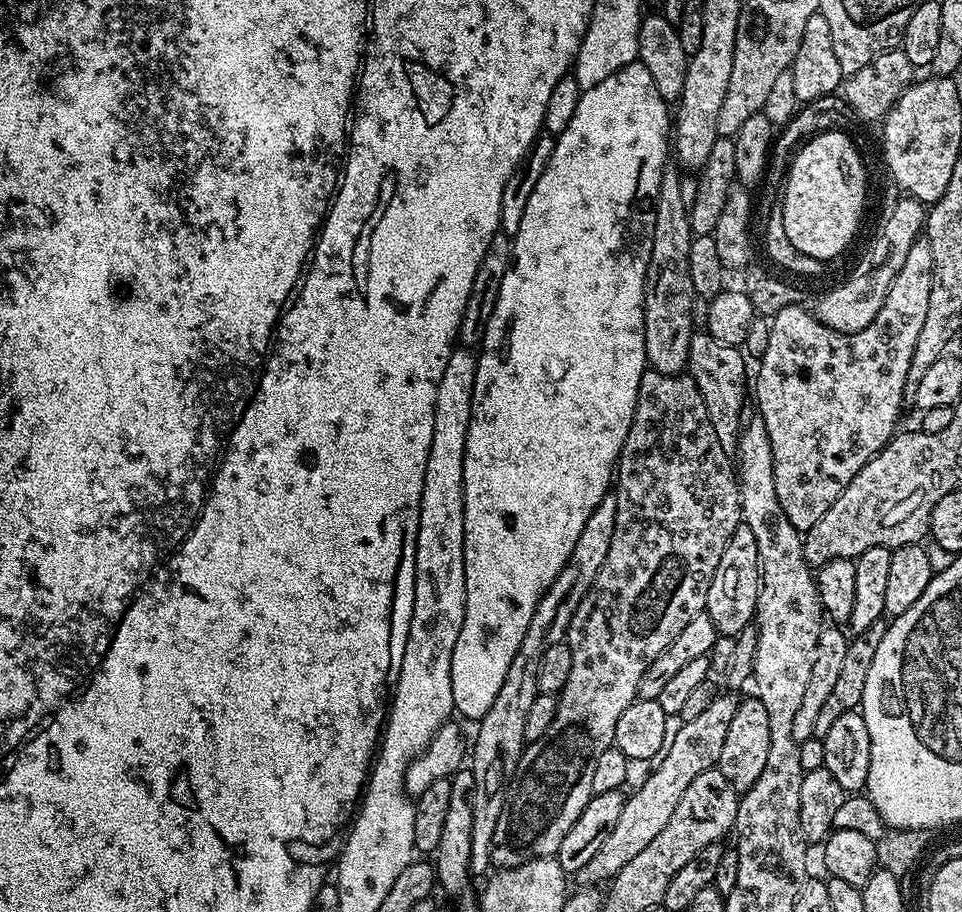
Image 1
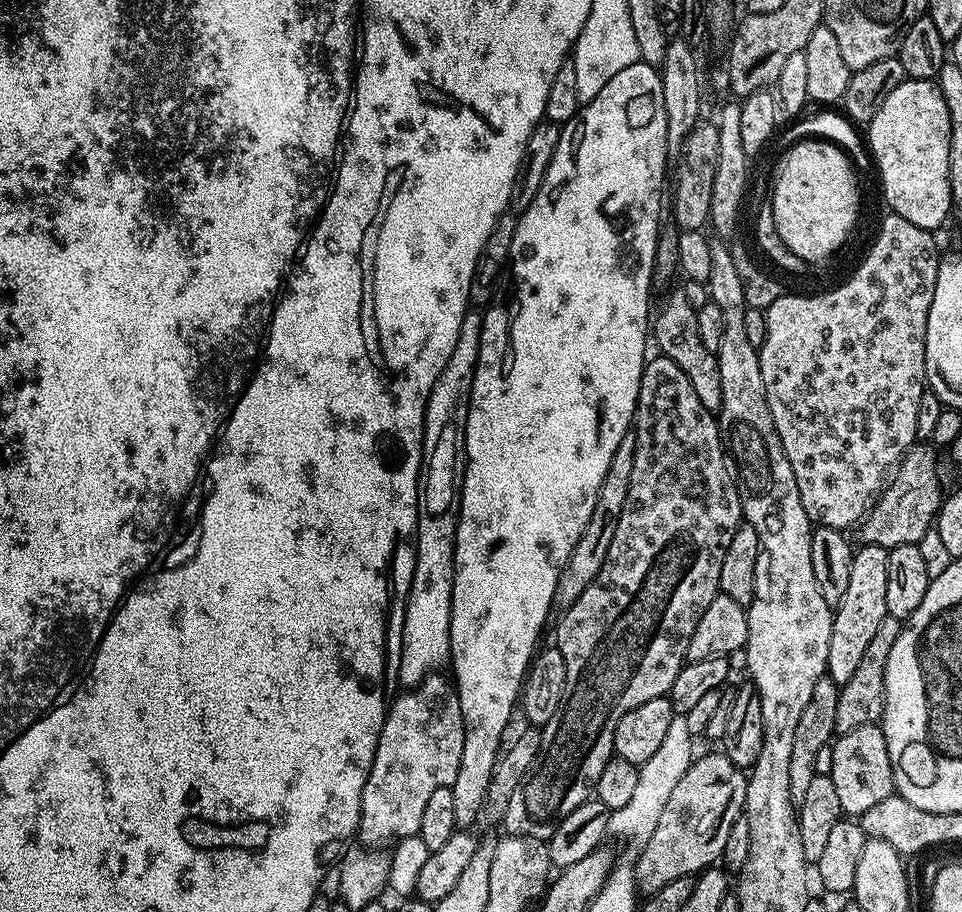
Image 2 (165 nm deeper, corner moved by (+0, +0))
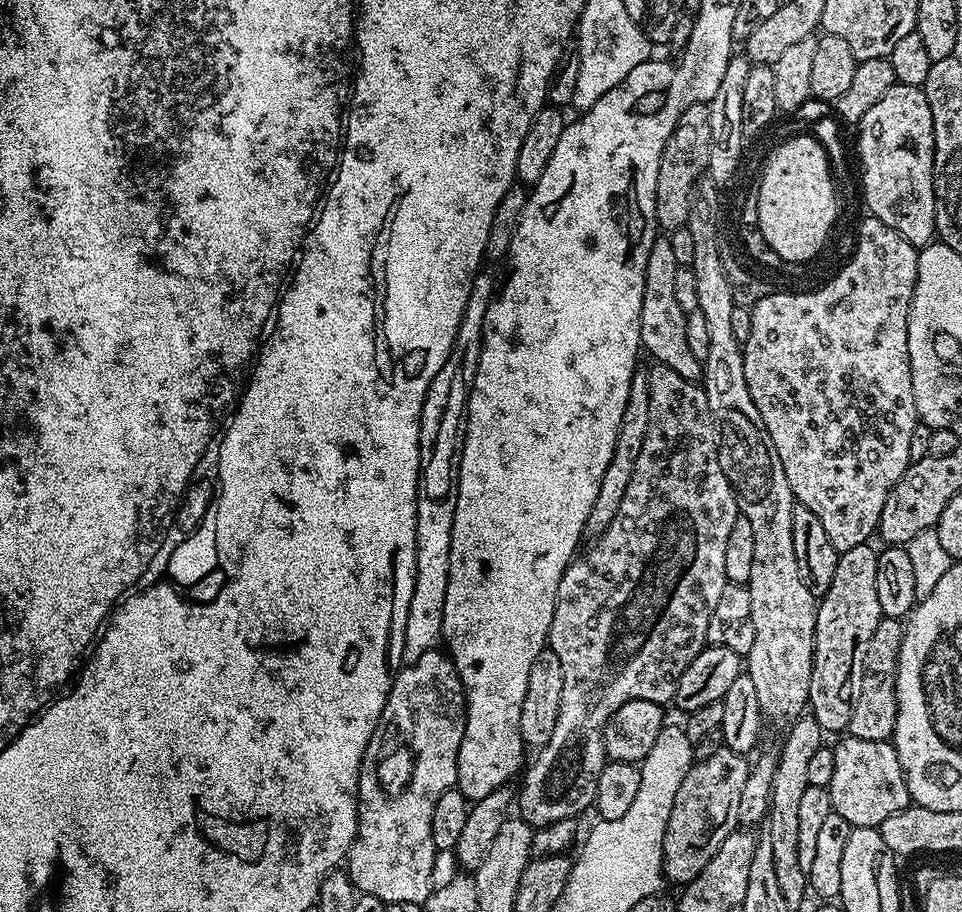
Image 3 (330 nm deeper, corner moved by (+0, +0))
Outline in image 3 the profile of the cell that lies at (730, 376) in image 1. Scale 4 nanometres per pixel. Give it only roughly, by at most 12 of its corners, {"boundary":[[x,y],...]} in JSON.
{"boundary":[[669,237],[646,258],[640,342],[656,364],[693,382],[702,362],[686,342],[674,295],[681,264]]}

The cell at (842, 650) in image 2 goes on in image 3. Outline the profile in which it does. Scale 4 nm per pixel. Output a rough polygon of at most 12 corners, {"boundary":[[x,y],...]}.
{"boundary":[[841,552],[816,609],[807,707],[848,730],[878,606],[878,552]]}

